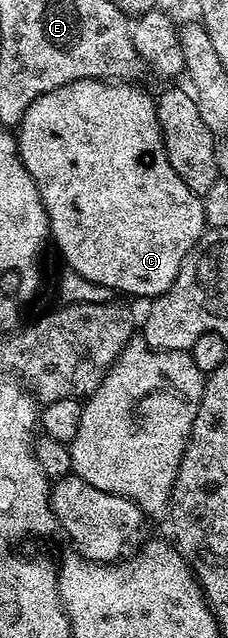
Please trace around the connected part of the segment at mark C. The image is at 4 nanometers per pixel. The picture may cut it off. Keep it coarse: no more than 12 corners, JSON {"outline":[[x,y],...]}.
{"outline":[[76,80],[16,130],[65,265],[153,300],[208,227],[155,99]]}

